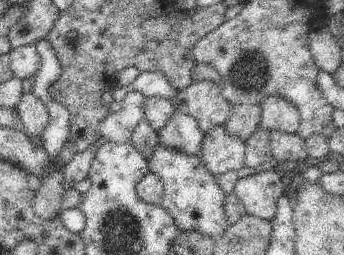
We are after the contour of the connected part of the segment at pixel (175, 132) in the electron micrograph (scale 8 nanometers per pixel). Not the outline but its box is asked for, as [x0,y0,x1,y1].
[158,107,205,155]

